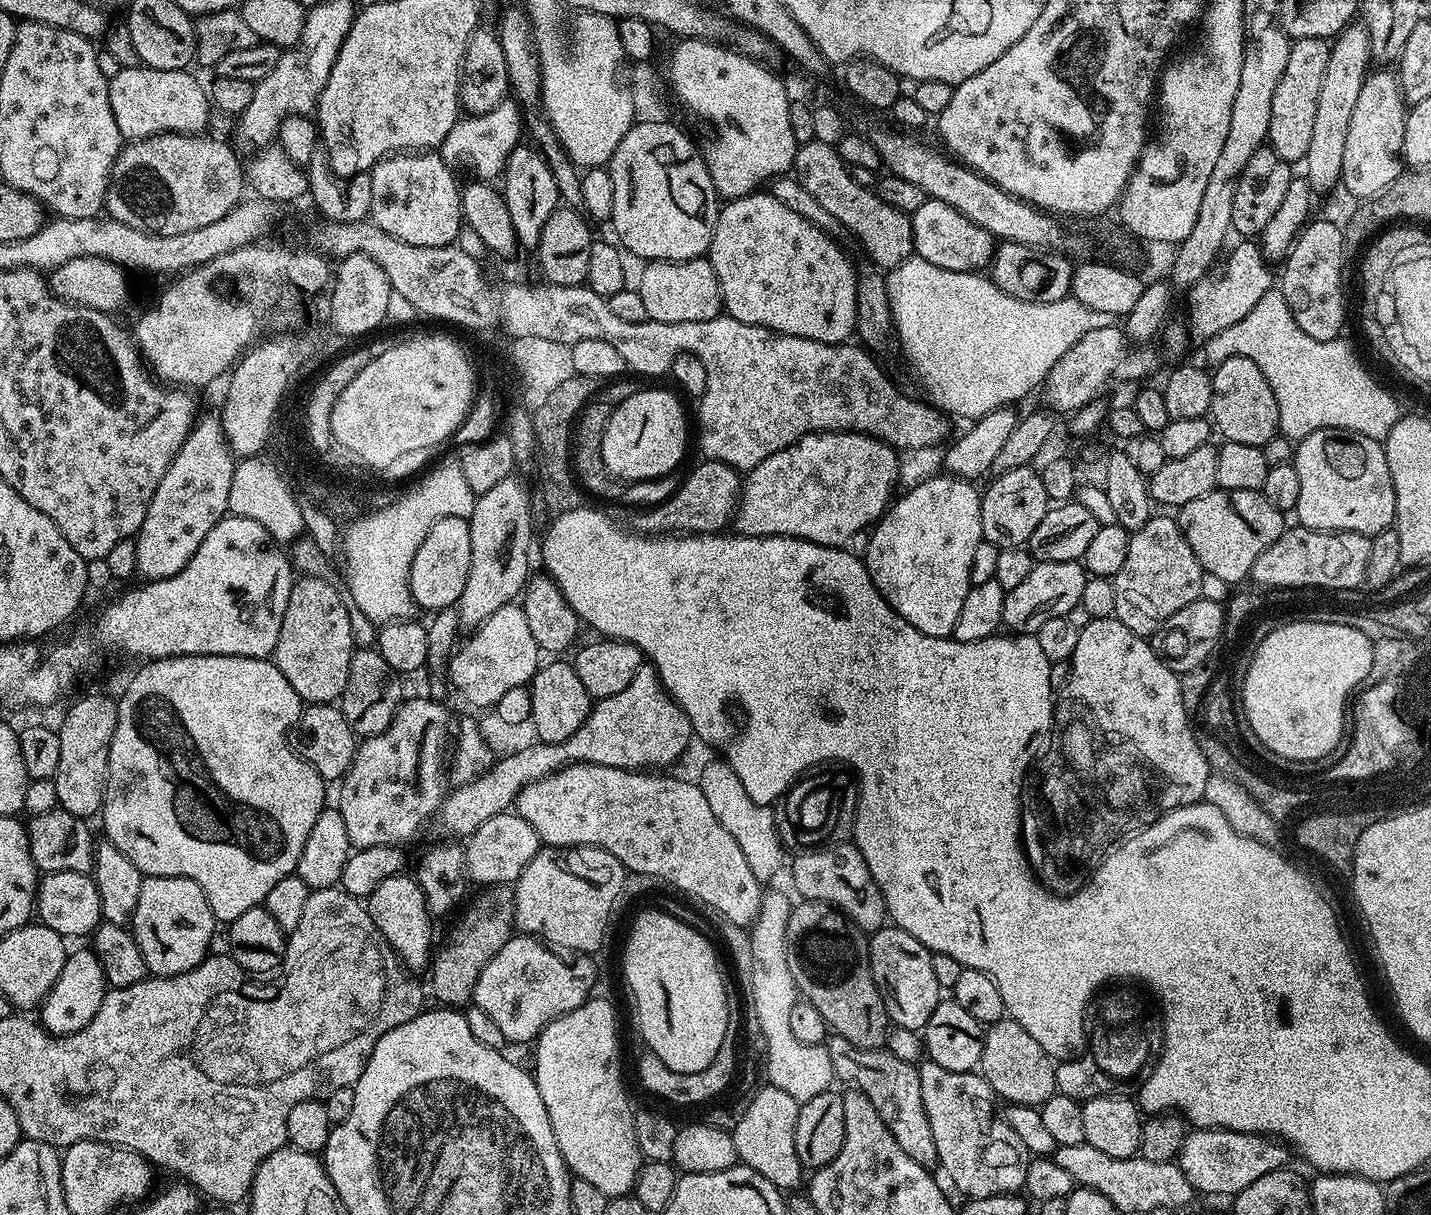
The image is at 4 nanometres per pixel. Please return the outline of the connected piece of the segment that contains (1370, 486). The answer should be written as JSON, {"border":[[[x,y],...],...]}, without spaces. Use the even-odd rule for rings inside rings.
{"border":[[[1319,428],[1314,434],[1304,437],[1294,448],[1294,463],[1298,470],[1298,506],[1294,509],[1294,516],[1297,516],[1299,527],[1313,528],[1316,532],[1357,532],[1369,538],[1379,536],[1382,530],[1393,527],[1396,519],[1396,495],[1394,494],[1394,482],[1390,478],[1390,466],[1384,453],[1384,446],[1381,441],[1374,438],[1366,438],[1357,432],[1351,432],[1345,428]]]}

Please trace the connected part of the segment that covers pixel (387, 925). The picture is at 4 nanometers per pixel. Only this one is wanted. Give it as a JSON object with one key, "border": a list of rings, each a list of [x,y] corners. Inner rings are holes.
{"border":[[[412,874],[391,876],[382,882],[366,897],[366,907],[370,918],[374,918],[374,926],[386,938],[386,942],[396,953],[399,963],[413,973],[429,967],[434,955],[432,944],[432,923],[434,917],[428,910],[428,903],[420,889],[420,881]]]}

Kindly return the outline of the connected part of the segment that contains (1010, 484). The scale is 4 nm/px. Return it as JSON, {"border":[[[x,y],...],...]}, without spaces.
{"border":[[[1032,466],[1010,470],[995,477],[991,482],[993,484],[988,489],[986,487],[983,489],[980,498],[984,539],[999,549],[1027,545],[1030,534],[1034,534],[1038,522],[1046,518],[1050,507],[1046,486],[1042,486],[1039,471]]]}

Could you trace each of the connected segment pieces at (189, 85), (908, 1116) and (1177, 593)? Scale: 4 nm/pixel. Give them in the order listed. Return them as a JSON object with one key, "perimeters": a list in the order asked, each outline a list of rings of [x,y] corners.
{"perimeters":[[[[137,66],[122,68],[108,82],[110,94],[110,110],[114,110],[114,122],[118,122],[118,130],[125,141],[145,140],[151,136],[158,136],[161,132],[179,132],[181,134],[200,134],[208,124],[208,110],[210,111],[210,96],[204,88],[191,76],[191,71],[179,68],[178,70],[154,70]]],[[[835,1034],[829,1035],[826,1047],[832,1063],[832,1075],[844,1086],[854,1086],[855,1091],[866,1094],[870,1098],[874,1110],[878,1110],[878,1118],[886,1122],[886,1130],[894,1134],[894,1142],[902,1146],[914,1162],[932,1170],[937,1167],[934,1133],[930,1131],[930,1118],[926,1118],[926,1106],[922,1106],[922,1084],[920,1069],[910,1062],[902,1062],[902,1058],[894,1058],[887,1047],[863,1048],[854,1046],[854,1042],[846,1042],[846,1038]]],[[[1153,514],[1146,526],[1128,537],[1128,549],[1122,570],[1112,580],[1114,616],[1134,634],[1151,638],[1164,625],[1166,618],[1178,614],[1182,606],[1201,599],[1206,581],[1204,567],[1198,562],[1190,542],[1182,534],[1179,523],[1168,516]]]]}

